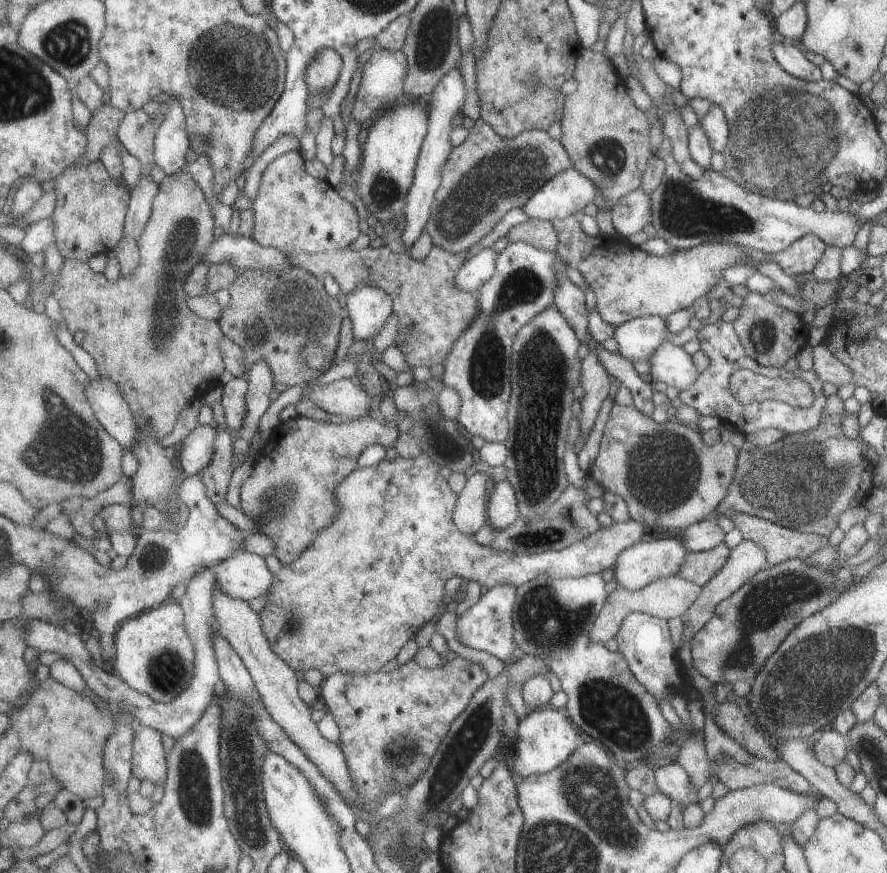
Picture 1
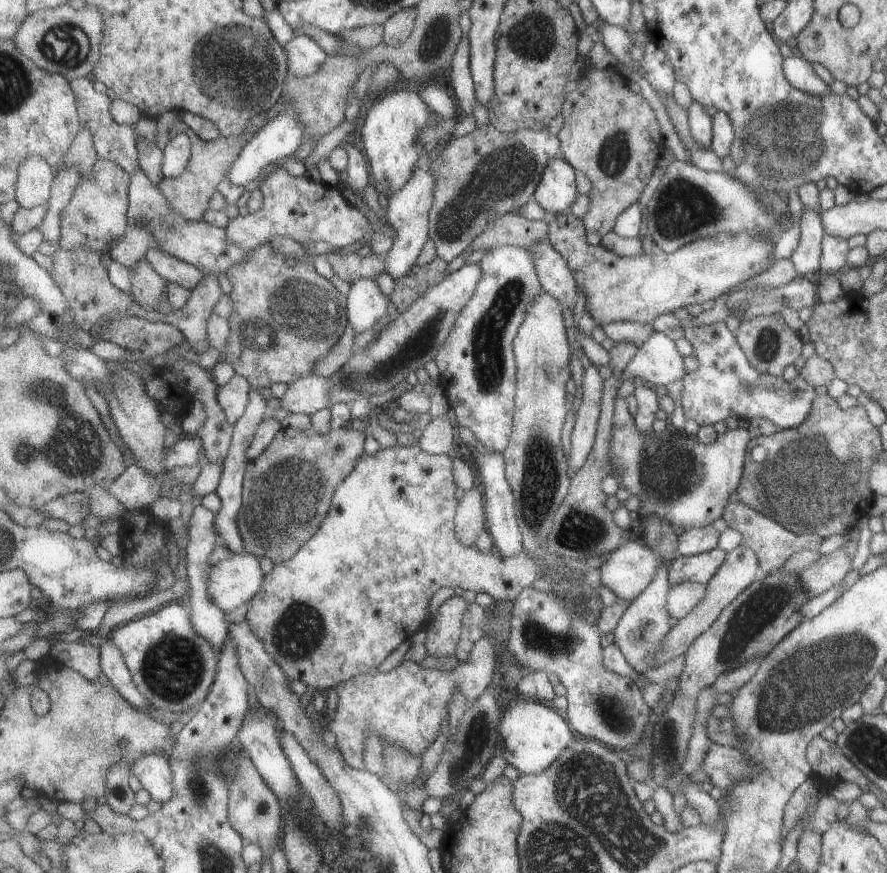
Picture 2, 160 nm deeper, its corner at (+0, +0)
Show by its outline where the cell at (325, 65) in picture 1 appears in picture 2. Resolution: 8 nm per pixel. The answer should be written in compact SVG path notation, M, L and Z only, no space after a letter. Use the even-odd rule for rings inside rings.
M297 34L284 48L288 55L288 75L297 78L305 78L321 72L325 60L329 58L313 38L303 34Z

